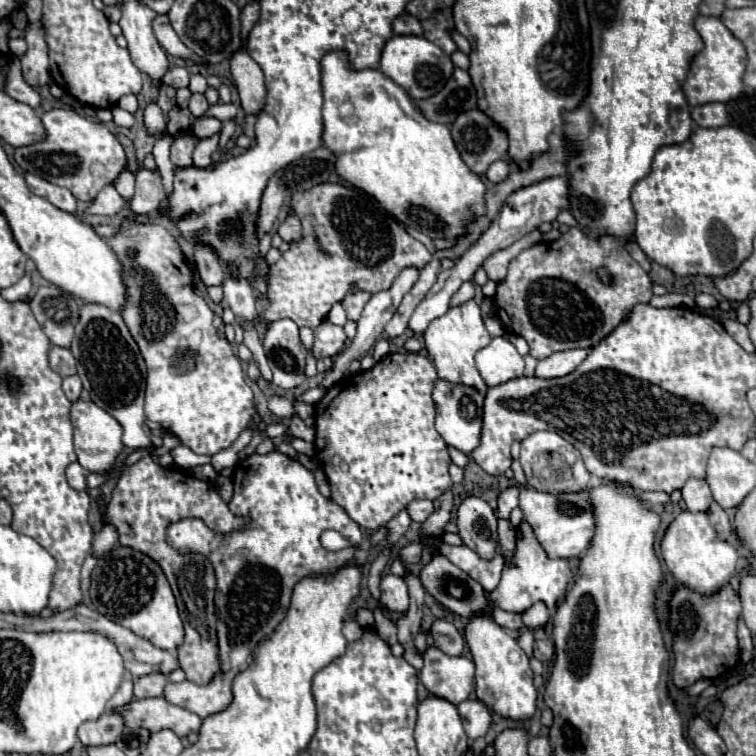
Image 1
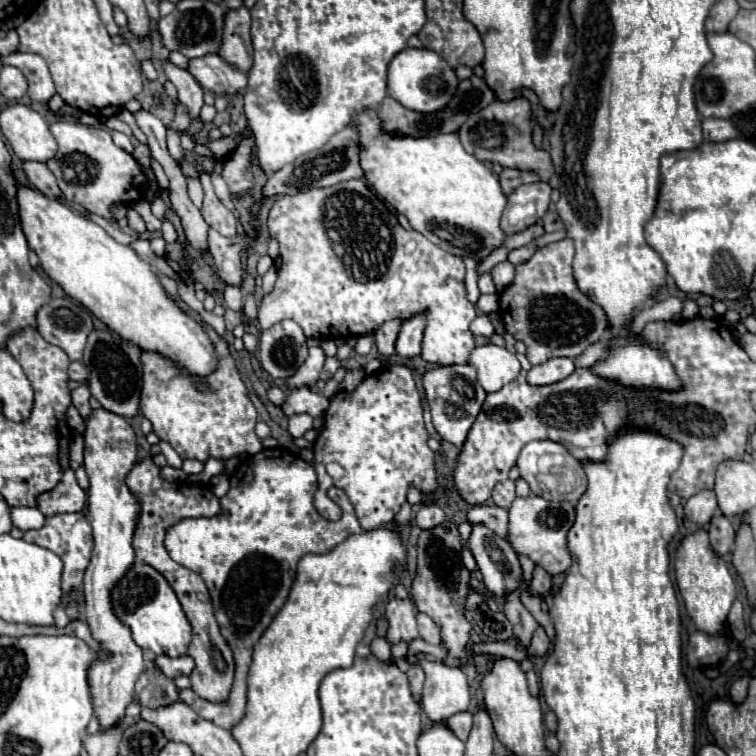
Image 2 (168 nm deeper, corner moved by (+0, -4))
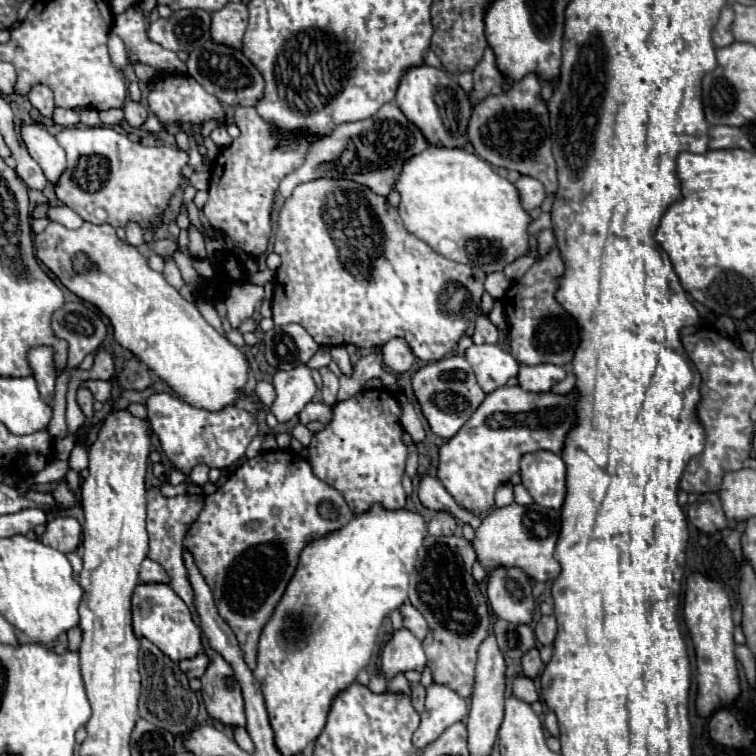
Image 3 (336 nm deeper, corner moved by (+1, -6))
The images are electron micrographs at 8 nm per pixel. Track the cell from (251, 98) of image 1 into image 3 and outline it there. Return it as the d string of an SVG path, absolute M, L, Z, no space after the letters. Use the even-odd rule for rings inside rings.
M225 4L225 8L211 12L211 32L213 40L241 48L243 32L247 28L247 6L245 4Z

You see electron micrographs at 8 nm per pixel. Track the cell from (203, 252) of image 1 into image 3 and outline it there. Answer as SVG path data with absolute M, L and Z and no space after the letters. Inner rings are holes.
M127 100L127 102L125 102L123 114L125 114L125 120L127 120L133 128L139 128L139 126L145 122L145 118L149 116L147 108L141 106L139 102L133 102L133 100Z

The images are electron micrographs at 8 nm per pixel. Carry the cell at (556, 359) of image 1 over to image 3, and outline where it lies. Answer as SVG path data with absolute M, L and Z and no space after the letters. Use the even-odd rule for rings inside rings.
M539 364L539 366L519 366L519 386L527 392L549 392L551 386L565 378L565 368L555 364Z

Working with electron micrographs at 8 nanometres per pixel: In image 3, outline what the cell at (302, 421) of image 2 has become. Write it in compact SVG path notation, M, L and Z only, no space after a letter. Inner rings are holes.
M309 402L309 404L303 408L303 412L299 414L299 422L301 422L301 424L307 424L307 422L311 422L311 420L319 420L319 422L323 422L323 424L329 424L331 418L333 418L333 412L331 412L331 408L329 408L327 404L323 404L323 402Z

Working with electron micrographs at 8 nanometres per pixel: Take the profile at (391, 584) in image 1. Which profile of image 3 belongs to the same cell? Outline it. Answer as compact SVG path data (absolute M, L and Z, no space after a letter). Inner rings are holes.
M399 630L393 634L391 642L383 648L381 662L381 670L387 680L409 670L423 672L427 668L427 658L421 640L417 640L409 630Z

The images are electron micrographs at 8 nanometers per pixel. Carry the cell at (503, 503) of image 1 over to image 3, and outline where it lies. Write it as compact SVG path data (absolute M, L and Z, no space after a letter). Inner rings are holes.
M501 484L495 492L495 504L501 508L501 506L507 506L513 502L513 484Z

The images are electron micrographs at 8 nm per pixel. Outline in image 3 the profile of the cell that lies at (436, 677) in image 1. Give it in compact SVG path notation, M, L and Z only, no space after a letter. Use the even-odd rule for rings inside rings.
M431 684L427 688L427 700L425 710L421 714L421 724L413 734L413 746L417 750L423 750L427 744L437 740L437 736L441 736L445 728L449 728L459 720L465 720L467 712L469 712L467 702L457 692L441 684Z

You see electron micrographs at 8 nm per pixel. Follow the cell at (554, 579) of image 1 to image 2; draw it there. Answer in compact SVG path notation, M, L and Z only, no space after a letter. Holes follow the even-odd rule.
M536 566L536 568L534 568L534 574L532 574L532 582L530 582L530 586L528 586L528 592L530 592L532 596L544 598L550 590L552 590L552 576L550 576L546 570L542 570L540 566Z

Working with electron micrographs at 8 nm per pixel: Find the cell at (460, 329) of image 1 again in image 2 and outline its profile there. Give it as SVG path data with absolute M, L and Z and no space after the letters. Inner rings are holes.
M346 180L346 182L340 182L340 184L330 186L330 188L312 188L308 192L300 192L296 196L282 196L282 198L278 198L278 202L272 206L270 216L268 216L268 230L270 230L270 236L280 242L280 266L278 266L278 280L274 284L274 290L270 294L266 294L262 298L262 302L260 302L260 306L258 306L258 324L260 324L260 330L268 330L270 326L278 324L280 320L290 318L290 320L294 320L304 330L306 336L312 336L312 338L318 338L318 340L326 340L326 338L338 340L338 338L346 338L346 336L354 336L354 334L356 336L358 334L368 334L370 330L376 330L382 322L386 322L386 320L390 320L394 316L406 320L406 318L414 316L416 312L420 312L424 308L428 312L428 322L426 322L424 340L422 340L422 358L426 362L432 362L432 364L438 364L438 366L468 364L468 358L470 358L470 354L472 354L474 348L490 344L488 336L476 336L470 330L470 324L476 318L476 306L466 298L466 290L464 290L466 266L464 266L464 262L458 256L448 254L448 252L440 250L438 246L434 246L420 232L408 232L408 230L404 230L398 224L394 212L366 186L364 180Z

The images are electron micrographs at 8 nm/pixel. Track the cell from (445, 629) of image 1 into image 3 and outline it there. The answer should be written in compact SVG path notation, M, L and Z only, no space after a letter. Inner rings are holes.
M405 602L399 610L401 610L401 616L403 616L403 626L405 626L407 630L411 630L419 640L423 640L429 628L427 628L427 622L425 622L425 618L421 616L421 612L415 610L409 602Z

